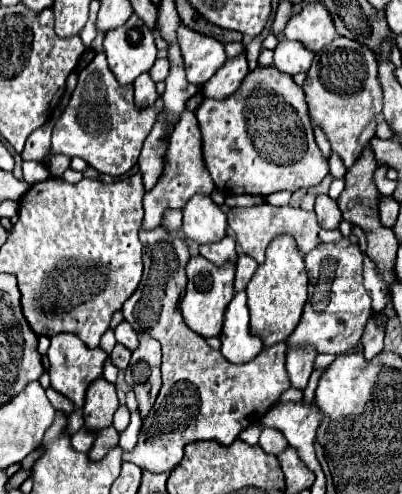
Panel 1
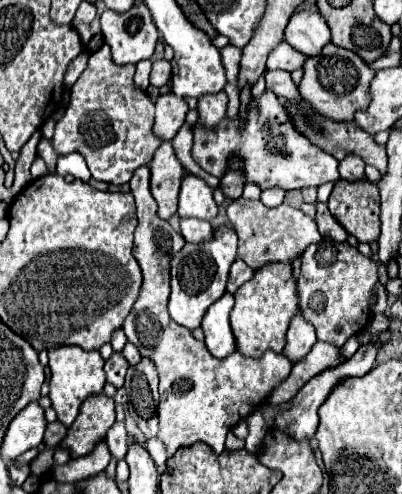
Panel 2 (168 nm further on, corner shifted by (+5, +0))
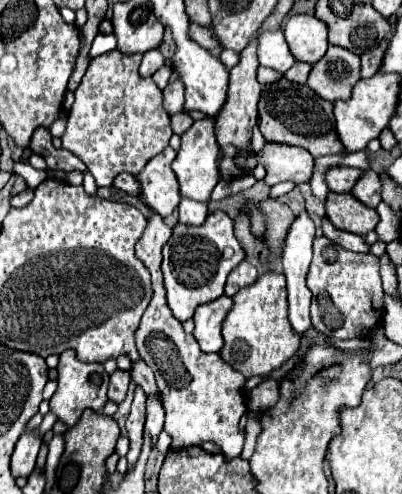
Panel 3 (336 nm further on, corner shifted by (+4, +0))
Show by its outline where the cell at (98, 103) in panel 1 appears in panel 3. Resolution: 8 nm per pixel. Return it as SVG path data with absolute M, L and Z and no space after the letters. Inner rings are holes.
M117 50L97 56L91 60L79 88L75 90L75 104L69 112L69 124L65 134L61 136L63 148L73 152L77 158L81 158L87 164L87 170L95 176L97 186L111 186L113 178L121 172L137 174L141 168L159 152L163 152L169 146L169 138L173 136L173 130L169 126L169 114L163 108L163 94L153 84L151 78L139 76L139 64L141 54L137 56L125 56Z

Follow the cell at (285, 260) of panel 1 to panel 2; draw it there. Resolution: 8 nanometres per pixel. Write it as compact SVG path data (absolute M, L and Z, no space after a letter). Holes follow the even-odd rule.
M290 262L264 264L254 272L252 280L248 280L236 290L234 298L236 298L236 306L230 314L230 324L232 324L238 352L244 356L262 356L266 350L282 352L290 318L298 312L298 300L300 300Z

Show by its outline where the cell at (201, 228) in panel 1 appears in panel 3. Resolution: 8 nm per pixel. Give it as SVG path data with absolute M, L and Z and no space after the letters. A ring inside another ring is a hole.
M211 118L193 122L193 126L181 136L181 148L177 152L177 158L173 160L173 172L177 174L177 180L181 186L181 196L187 196L187 198L193 198L199 202L209 200L211 190L219 182L217 156L219 156L219 146L215 140L215 122Z

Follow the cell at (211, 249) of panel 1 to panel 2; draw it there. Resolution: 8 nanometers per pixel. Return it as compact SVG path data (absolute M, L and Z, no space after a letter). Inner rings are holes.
M182 220L180 222L182 226L182 236L186 242L190 244L202 244L202 240L212 240L214 236L214 230L208 222L204 220Z

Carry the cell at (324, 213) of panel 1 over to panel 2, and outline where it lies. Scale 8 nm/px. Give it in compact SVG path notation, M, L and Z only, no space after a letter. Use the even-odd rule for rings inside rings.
M324 202L316 204L316 224L318 224L318 230L324 238L344 242L346 236L348 236L348 232L338 224L338 220L330 214L330 210Z

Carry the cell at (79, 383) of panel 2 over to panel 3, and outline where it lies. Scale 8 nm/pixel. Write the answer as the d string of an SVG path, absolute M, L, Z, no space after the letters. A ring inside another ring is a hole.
M63 352L59 360L59 378L57 378L57 390L53 398L49 400L51 412L63 420L69 428L73 428L81 414L89 408L95 412L101 412L105 402L107 402L107 384L109 384L109 374L105 372L103 364L85 364L77 360L75 352Z

